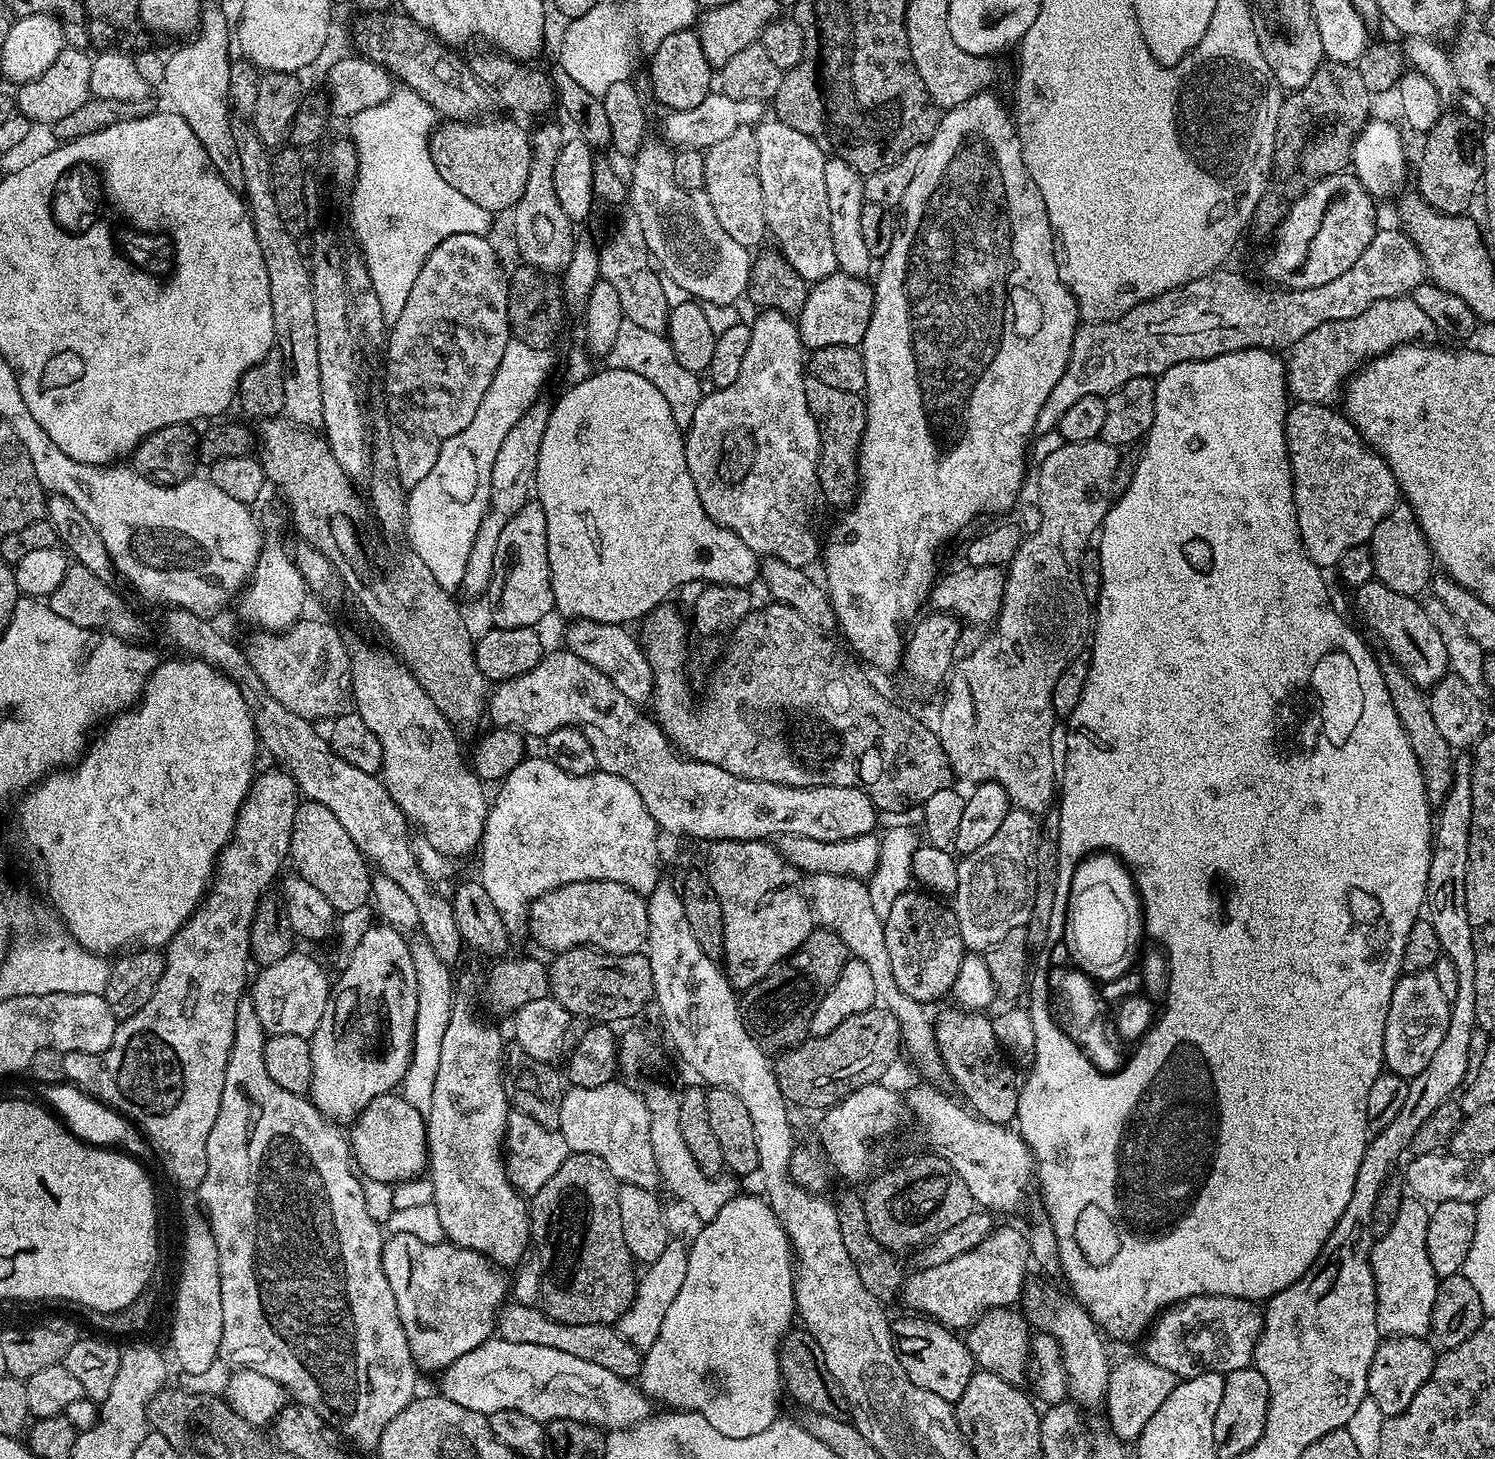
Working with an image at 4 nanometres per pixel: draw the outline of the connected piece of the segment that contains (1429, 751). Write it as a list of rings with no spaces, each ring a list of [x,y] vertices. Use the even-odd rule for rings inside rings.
[[[1381,655],[1378,663],[1382,678],[1386,682],[1386,690],[1390,694],[1390,702],[1394,702],[1394,714],[1398,714],[1398,722],[1402,722],[1402,726],[1408,732],[1410,750],[1414,750],[1414,758],[1418,758],[1418,766],[1422,770],[1422,778],[1428,791],[1429,805],[1439,806],[1452,785],[1454,750],[1448,745],[1446,738],[1442,738],[1442,733],[1434,722],[1434,714],[1430,714],[1425,689],[1416,685],[1404,673],[1400,663],[1391,656]]]

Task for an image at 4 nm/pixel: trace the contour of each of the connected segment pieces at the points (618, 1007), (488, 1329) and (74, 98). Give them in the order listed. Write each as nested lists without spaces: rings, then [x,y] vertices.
[[[571,948],[553,955],[548,964],[551,999],[557,1000],[568,1011],[569,1017],[585,1016],[588,1022],[613,1022],[636,1016],[647,1004],[653,1003],[654,974],[650,974],[650,962],[643,951],[634,954],[610,954],[602,948]]]
[[[396,1232],[385,1239],[382,1250],[382,1270],[386,1270],[386,1282],[390,1282],[390,1290],[394,1290],[398,1318],[406,1330],[412,1361],[417,1369],[424,1371],[425,1368],[436,1373],[450,1367],[455,1360],[462,1358],[462,1354],[470,1354],[470,1350],[493,1339],[500,1305],[505,1303],[510,1292],[505,1273],[491,1260],[469,1248],[460,1248],[451,1242],[443,1243],[427,1244],[412,1232]]]
[[[65,46],[62,54],[38,78],[19,85],[14,92],[14,108],[19,115],[31,120],[33,125],[51,126],[68,114],[78,110],[92,96],[90,90],[90,66],[92,56],[85,49]]]

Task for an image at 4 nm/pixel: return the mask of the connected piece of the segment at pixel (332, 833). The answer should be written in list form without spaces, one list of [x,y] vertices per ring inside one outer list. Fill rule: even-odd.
[[[304,800],[296,807],[292,837],[288,847],[291,863],[296,863],[295,871],[310,886],[316,887],[334,906],[337,913],[353,912],[365,907],[372,895],[372,877],[369,861],[354,846],[354,838],[346,834],[346,826],[313,800]]]

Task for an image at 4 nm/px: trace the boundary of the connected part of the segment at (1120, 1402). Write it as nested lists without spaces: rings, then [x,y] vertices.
[[[1143,1355],[1128,1356],[1111,1365],[1108,1374],[1108,1394],[1106,1397],[1106,1409],[1108,1408],[1108,1420],[1113,1436],[1119,1436],[1121,1441],[1135,1441],[1142,1434],[1142,1430],[1150,1418],[1154,1418],[1154,1412],[1166,1398],[1170,1398],[1170,1390],[1178,1383],[1178,1377],[1170,1370],[1162,1370],[1154,1362],[1150,1362]]]

